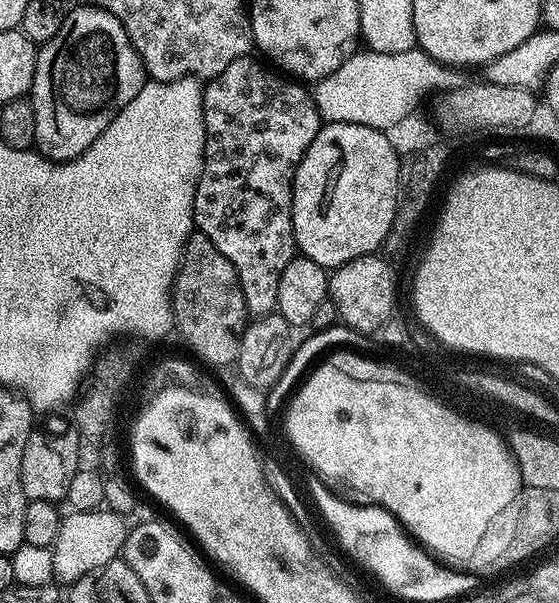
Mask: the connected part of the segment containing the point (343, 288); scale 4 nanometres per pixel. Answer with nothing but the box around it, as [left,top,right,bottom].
[329,255,396,335]

